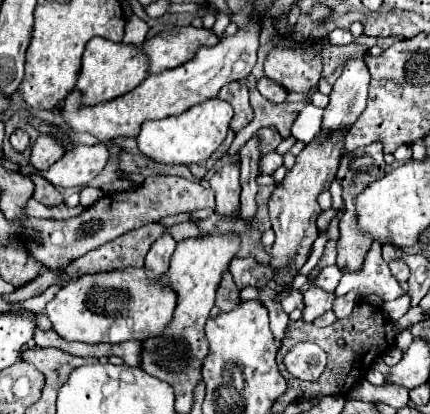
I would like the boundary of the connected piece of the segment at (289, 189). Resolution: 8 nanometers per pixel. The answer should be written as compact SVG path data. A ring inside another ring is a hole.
M336 131L336 133L326 133L326 137L316 135L312 143L304 147L304 151L296 157L296 165L288 171L286 179L280 183L280 187L274 189L268 209L270 209L270 219L272 219L272 229L276 233L276 241L270 251L270 265L290 265L292 271L286 277L278 277L276 283L292 283L294 273L306 263L312 243L318 237L318 227L316 227L316 217L320 215L320 205L318 205L318 195L326 189L330 189L330 183L336 177L342 149L344 149L344 137L346 131Z

